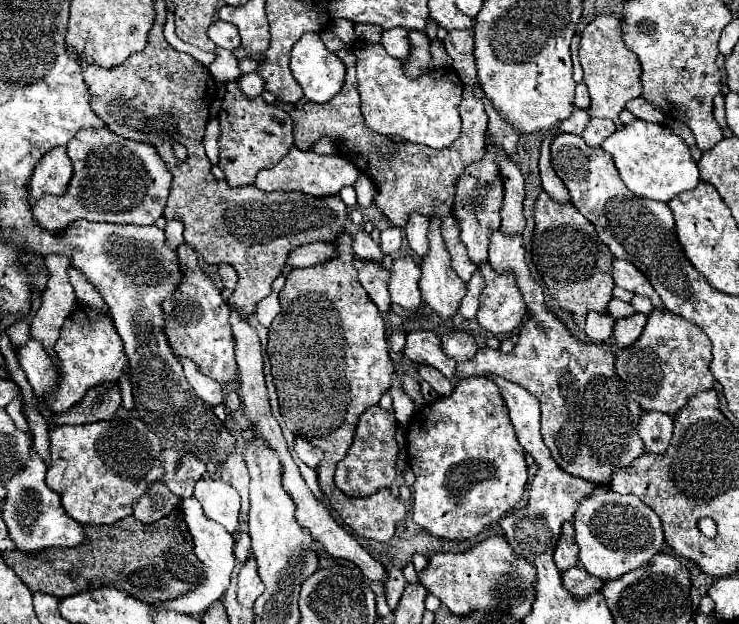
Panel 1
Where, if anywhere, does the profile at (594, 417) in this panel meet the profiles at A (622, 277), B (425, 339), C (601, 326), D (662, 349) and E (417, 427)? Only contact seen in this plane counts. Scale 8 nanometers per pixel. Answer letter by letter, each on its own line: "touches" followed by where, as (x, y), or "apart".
A: apart
B: touches (456, 371)
C: touches (599, 342)
D: touches (624, 383)
E: touches (472, 376)

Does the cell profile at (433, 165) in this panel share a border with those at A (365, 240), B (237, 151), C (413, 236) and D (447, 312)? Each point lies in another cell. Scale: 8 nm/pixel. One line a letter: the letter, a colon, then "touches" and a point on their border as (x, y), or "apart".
A: apart
B: touches (292, 128)
C: touches (418, 213)
D: touches (447, 250)

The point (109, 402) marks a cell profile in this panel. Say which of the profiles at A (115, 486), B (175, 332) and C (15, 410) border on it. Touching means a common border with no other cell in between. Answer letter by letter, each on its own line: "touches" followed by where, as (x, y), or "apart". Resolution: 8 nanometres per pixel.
A: touches (86, 422)
B: apart
C: apart

